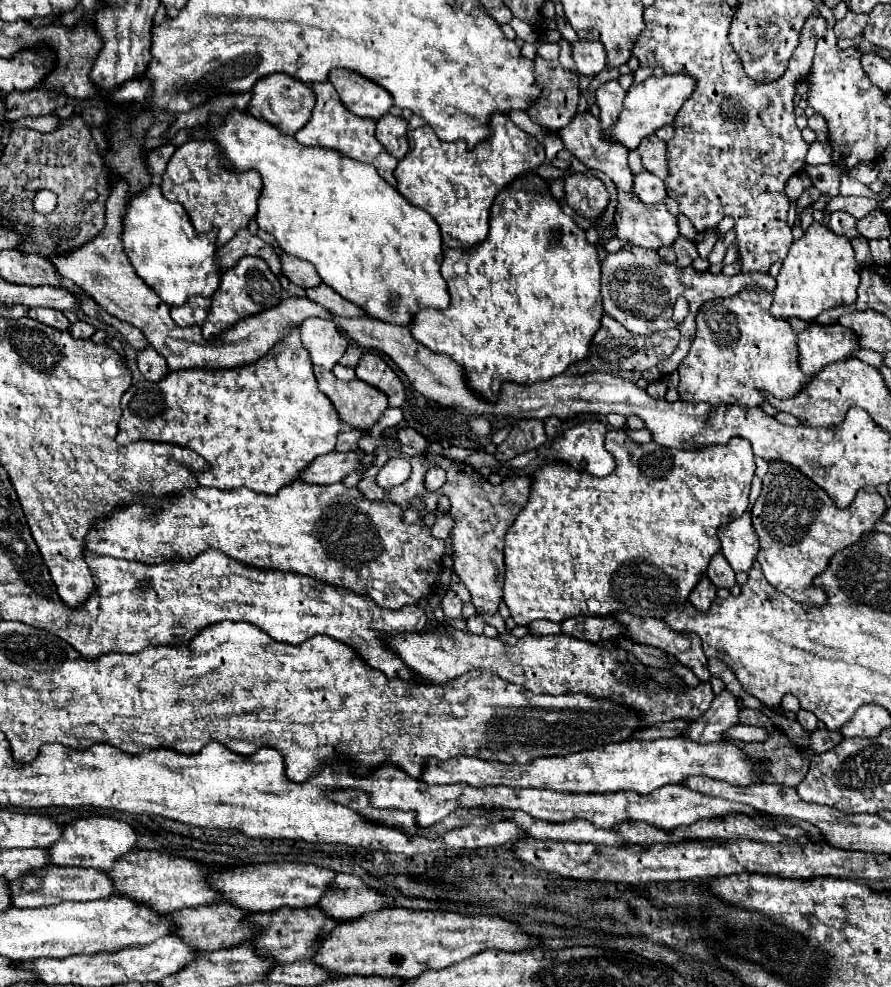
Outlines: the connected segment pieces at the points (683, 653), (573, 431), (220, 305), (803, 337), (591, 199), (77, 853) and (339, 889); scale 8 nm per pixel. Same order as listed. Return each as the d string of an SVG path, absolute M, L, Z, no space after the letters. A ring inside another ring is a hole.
M614 615L616 621L626 625L628 633L634 643L660 647L664 653L674 655L680 663L690 667L700 681L708 681L710 673L706 669L706 655L702 651L702 643L698 635L692 633L678 633L670 629L662 619L652 617L634 617L634 615Z
M586 421L574 425L552 443L544 461L568 463L580 473L606 477L616 467L614 457L604 449L606 431L608 429L602 421Z
M244 257L240 259L240 263L236 263L236 267L228 269L222 275L220 287L218 291L212 295L212 305L208 311L208 317L202 325L202 335L204 337L212 337L212 335L220 335L224 329L236 325L238 321L256 315L260 311L266 311L268 307L274 307L276 303L280 303L280 281L276 279L276 275L268 269L268 265L262 259L256 257Z
M810 323L802 333L798 333L798 365L806 375L816 375L822 367L848 357L858 351L852 333L834 323L818 325Z
M572 173L564 179L564 199L578 213L598 219L608 205L608 191L596 177Z
M90 815L64 825L60 839L54 845L50 845L46 851L48 851L48 863L52 865L60 865L60 867L76 865L76 867L92 867L104 871L112 867L114 859L120 859L120 855L126 855L134 847L136 847L136 833L128 823L106 819L100 815Z
M336 875L332 879L330 889L326 895L320 899L316 905L324 915L338 919L338 921L348 921L348 919L358 919L360 915L378 911L382 907L390 907L392 897L384 897L368 889L362 879L352 877L352 875Z

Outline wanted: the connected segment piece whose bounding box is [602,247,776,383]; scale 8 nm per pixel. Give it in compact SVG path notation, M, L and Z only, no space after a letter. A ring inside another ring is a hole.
M630 247L626 251L620 253L612 253L606 257L606 261L602 263L602 297L604 297L604 311L616 319L618 323L622 323L632 335L650 335L654 331L666 331L676 327L680 331L680 343L676 347L676 351L664 359L662 363L658 363L656 367L644 371L644 379L648 383L658 381L664 375L670 375L672 371L678 369L678 365L682 363L682 359L688 355L690 351L690 343L696 335L696 313L698 309L712 299L722 299L722 297L732 297L736 293L742 291L742 287L760 287L768 293L772 293L776 289L776 279L770 273L760 273L760 271L750 271L750 273L740 273L734 277L728 277L724 273L700 273L694 271L694 267L678 267L678 265L670 265L666 261L660 259L660 255L656 251L644 251L642 247ZM678 297L686 297L688 305L690 305L690 313L688 317L676 325L672 319L672 307L676 303Z

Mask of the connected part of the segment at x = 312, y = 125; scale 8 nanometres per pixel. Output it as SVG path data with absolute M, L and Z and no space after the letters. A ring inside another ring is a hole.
M324 81L324 83L314 83L312 91L316 95L316 107L312 111L310 121L294 135L296 141L304 143L304 145L318 145L318 147L326 147L326 149L336 149L342 155L362 161L362 163L370 163L372 167L376 167L378 175L390 183L392 187L396 187L396 179L394 179L394 169L396 169L396 159L384 149L384 145L376 139L374 129L376 129L376 121L374 119L364 119L358 117L354 113L350 113L338 99L336 89L332 87L332 83Z

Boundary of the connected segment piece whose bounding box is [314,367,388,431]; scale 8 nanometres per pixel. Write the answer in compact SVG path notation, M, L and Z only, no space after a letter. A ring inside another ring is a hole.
M314 367L314 371L320 383L320 391L332 401L342 423L350 425L352 429L370 431L382 411L388 407L384 395L360 379L340 381L332 371L318 367Z

